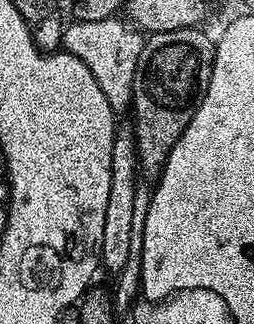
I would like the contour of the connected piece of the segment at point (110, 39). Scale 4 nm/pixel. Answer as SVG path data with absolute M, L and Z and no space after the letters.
M119 16L98 21L71 20L63 28L62 49L68 54L77 56L77 60L81 60L81 64L85 64L89 72L93 72L93 80L97 80L97 88L105 92L105 100L109 100L116 115L123 116L123 113L126 110L128 113L133 106L135 97L133 80L144 41L144 31Z

